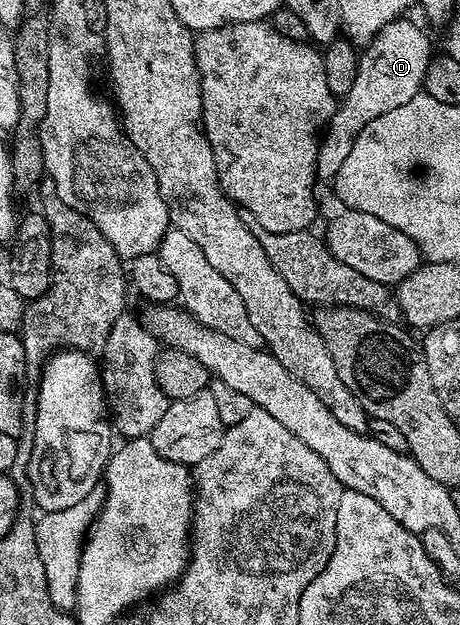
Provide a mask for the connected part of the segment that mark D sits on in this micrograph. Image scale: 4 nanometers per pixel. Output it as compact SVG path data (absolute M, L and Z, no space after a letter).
M406 20L388 23L379 33L374 34L373 39L363 48L366 50L361 50L352 89L335 108L324 136L318 143L316 167L319 182L333 182L340 167L344 167L344 159L348 159L348 151L352 151L352 143L360 131L368 127L368 123L388 115L388 111L396 111L396 107L411 104L417 98L414 96L423 92L424 71L428 71L432 56L430 37L416 22Z

